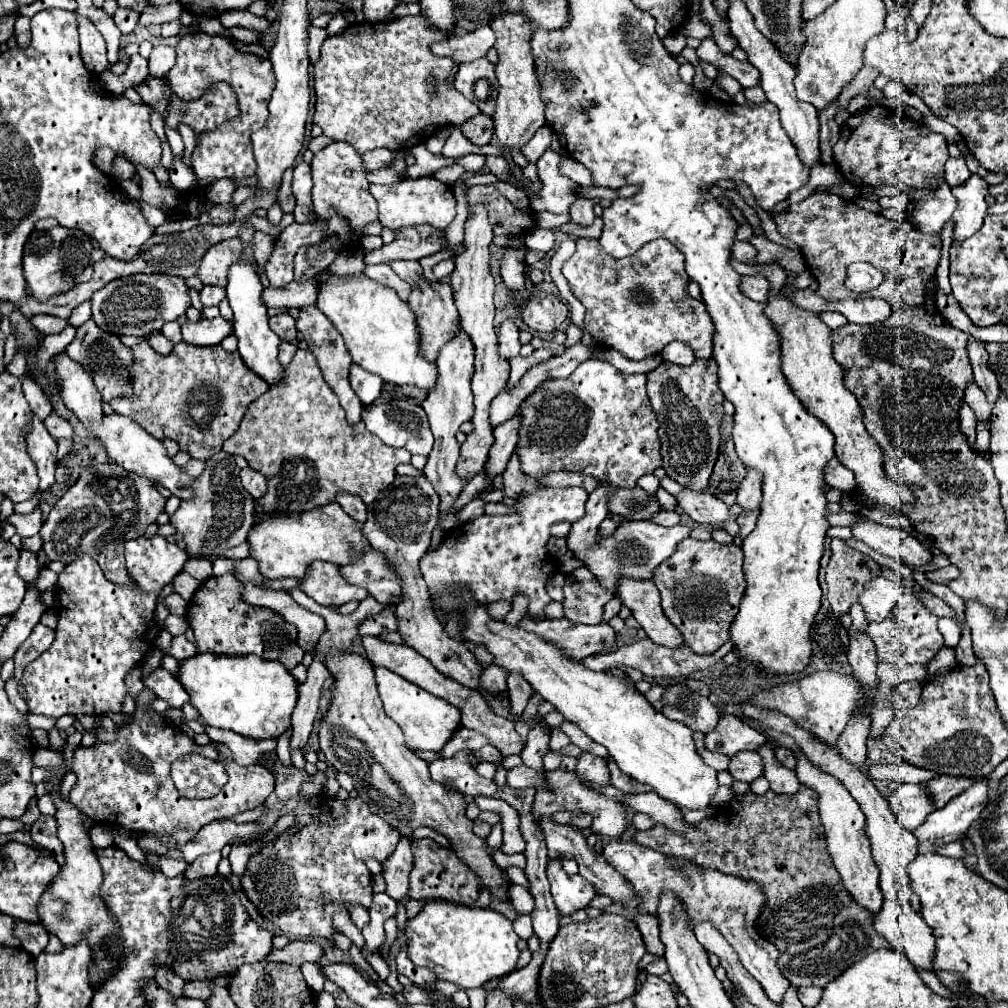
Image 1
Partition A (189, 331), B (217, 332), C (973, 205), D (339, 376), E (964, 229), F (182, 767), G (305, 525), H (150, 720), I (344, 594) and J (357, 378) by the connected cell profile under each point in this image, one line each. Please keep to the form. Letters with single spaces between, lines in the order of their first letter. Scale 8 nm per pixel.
A B
C E
D
F
G
H
I
J

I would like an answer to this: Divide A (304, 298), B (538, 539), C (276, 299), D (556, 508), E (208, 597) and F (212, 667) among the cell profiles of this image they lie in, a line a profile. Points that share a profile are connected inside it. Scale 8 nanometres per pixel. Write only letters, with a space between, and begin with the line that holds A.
A C
B D
E
F

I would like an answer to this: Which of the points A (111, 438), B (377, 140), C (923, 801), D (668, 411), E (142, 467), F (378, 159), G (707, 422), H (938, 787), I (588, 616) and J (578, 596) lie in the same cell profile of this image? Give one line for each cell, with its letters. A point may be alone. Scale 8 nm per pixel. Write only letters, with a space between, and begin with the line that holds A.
A E
B
C
D G
F
H
I J

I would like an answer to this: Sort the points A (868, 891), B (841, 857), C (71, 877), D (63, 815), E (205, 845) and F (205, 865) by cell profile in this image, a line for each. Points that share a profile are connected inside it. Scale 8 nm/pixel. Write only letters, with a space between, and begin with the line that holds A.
A B
C D
E
F

